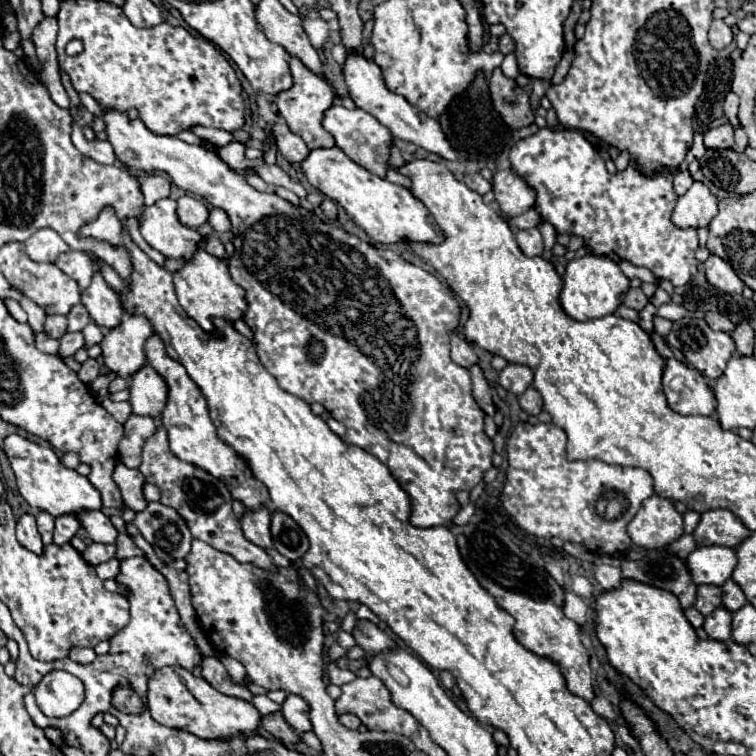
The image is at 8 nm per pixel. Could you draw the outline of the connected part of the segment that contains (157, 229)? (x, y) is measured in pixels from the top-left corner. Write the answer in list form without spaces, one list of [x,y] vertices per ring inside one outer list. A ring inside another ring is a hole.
[[[162,199],[158,203],[154,203],[152,207],[146,207],[146,213],[144,213],[144,219],[140,221],[140,233],[142,237],[156,249],[160,251],[164,257],[168,259],[176,259],[176,261],[190,261],[190,257],[194,257],[194,251],[202,249],[218,259],[224,259],[226,257],[226,251],[224,251],[224,245],[218,237],[210,237],[210,235],[202,235],[200,231],[196,229],[190,229],[190,227],[184,227],[180,221],[178,221],[178,215],[176,215],[176,201],[174,199]]]

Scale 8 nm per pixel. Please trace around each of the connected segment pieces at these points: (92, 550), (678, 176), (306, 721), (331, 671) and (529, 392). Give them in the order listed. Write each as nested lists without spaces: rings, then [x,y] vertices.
[[[92,543],[84,553],[82,557],[92,563],[92,565],[98,565],[98,563],[104,563],[108,559],[112,559],[116,555],[116,544],[114,545],[102,545],[102,543]]]
[[[674,171],[674,191],[678,195],[684,195],[688,191],[688,187],[692,185],[692,175],[688,171]]]
[[[288,695],[284,705],[282,705],[282,715],[284,719],[288,721],[288,725],[292,729],[296,729],[298,733],[304,733],[304,731],[310,731],[312,725],[310,725],[310,715],[308,715],[308,705],[302,697],[298,695]]]
[[[330,661],[327,670],[330,683],[334,685],[344,685],[344,683],[350,683],[356,679],[356,673],[352,673],[350,669],[340,669],[336,665],[336,661]]]
[[[528,387],[528,389],[518,397],[518,401],[520,401],[520,407],[522,407],[526,413],[530,413],[530,415],[540,415],[540,411],[542,411],[542,407],[544,407],[542,395],[540,395],[534,387]]]

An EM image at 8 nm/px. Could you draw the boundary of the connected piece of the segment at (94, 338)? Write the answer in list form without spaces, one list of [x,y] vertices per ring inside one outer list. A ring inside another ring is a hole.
[[[94,321],[88,323],[88,325],[82,329],[82,333],[84,333],[84,339],[86,339],[86,347],[100,343],[102,337],[104,337],[104,335],[102,335],[102,327],[100,327],[100,325],[94,325]]]

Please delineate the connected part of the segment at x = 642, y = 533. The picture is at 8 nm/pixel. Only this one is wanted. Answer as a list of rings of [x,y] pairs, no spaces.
[[[648,497],[628,525],[630,539],[646,549],[666,547],[684,533],[682,515],[666,497]]]

